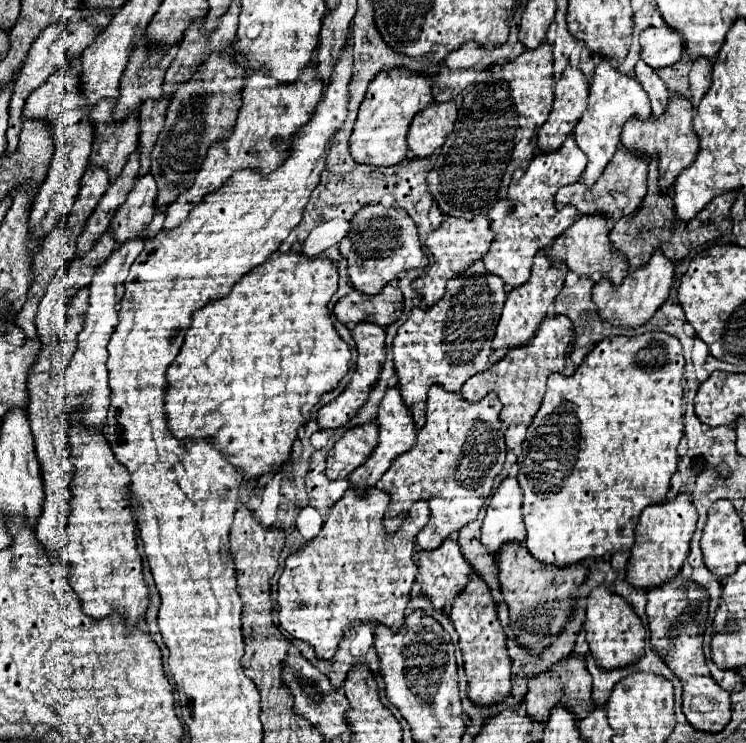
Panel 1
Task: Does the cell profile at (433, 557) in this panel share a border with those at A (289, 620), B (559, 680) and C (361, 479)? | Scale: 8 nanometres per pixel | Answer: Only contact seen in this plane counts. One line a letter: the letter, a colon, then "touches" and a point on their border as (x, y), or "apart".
A: touches (415, 563)
B: apart
C: apart

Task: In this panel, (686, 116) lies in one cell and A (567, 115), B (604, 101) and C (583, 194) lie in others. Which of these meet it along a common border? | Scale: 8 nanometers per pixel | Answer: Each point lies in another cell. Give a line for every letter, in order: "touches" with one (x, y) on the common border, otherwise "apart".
A: apart
B: touches (626, 121)
C: touches (634, 151)

